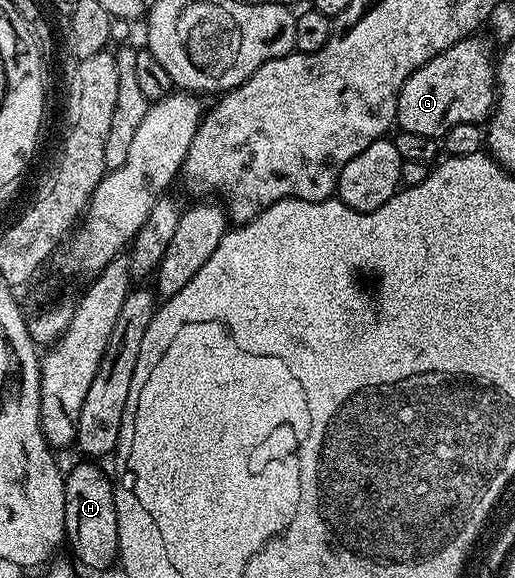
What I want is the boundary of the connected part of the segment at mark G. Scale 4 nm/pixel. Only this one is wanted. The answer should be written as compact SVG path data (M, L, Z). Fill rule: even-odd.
M475 40L453 43L453 47L441 51L441 55L429 59L429 63L405 79L395 112L402 132L439 139L449 127L482 122L492 112L497 96L496 62L487 54L486 43Z

